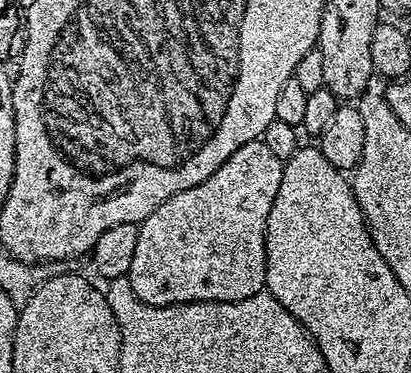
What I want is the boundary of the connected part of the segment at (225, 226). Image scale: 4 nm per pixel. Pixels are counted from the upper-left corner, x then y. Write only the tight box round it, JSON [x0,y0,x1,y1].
[126,138,284,307]

